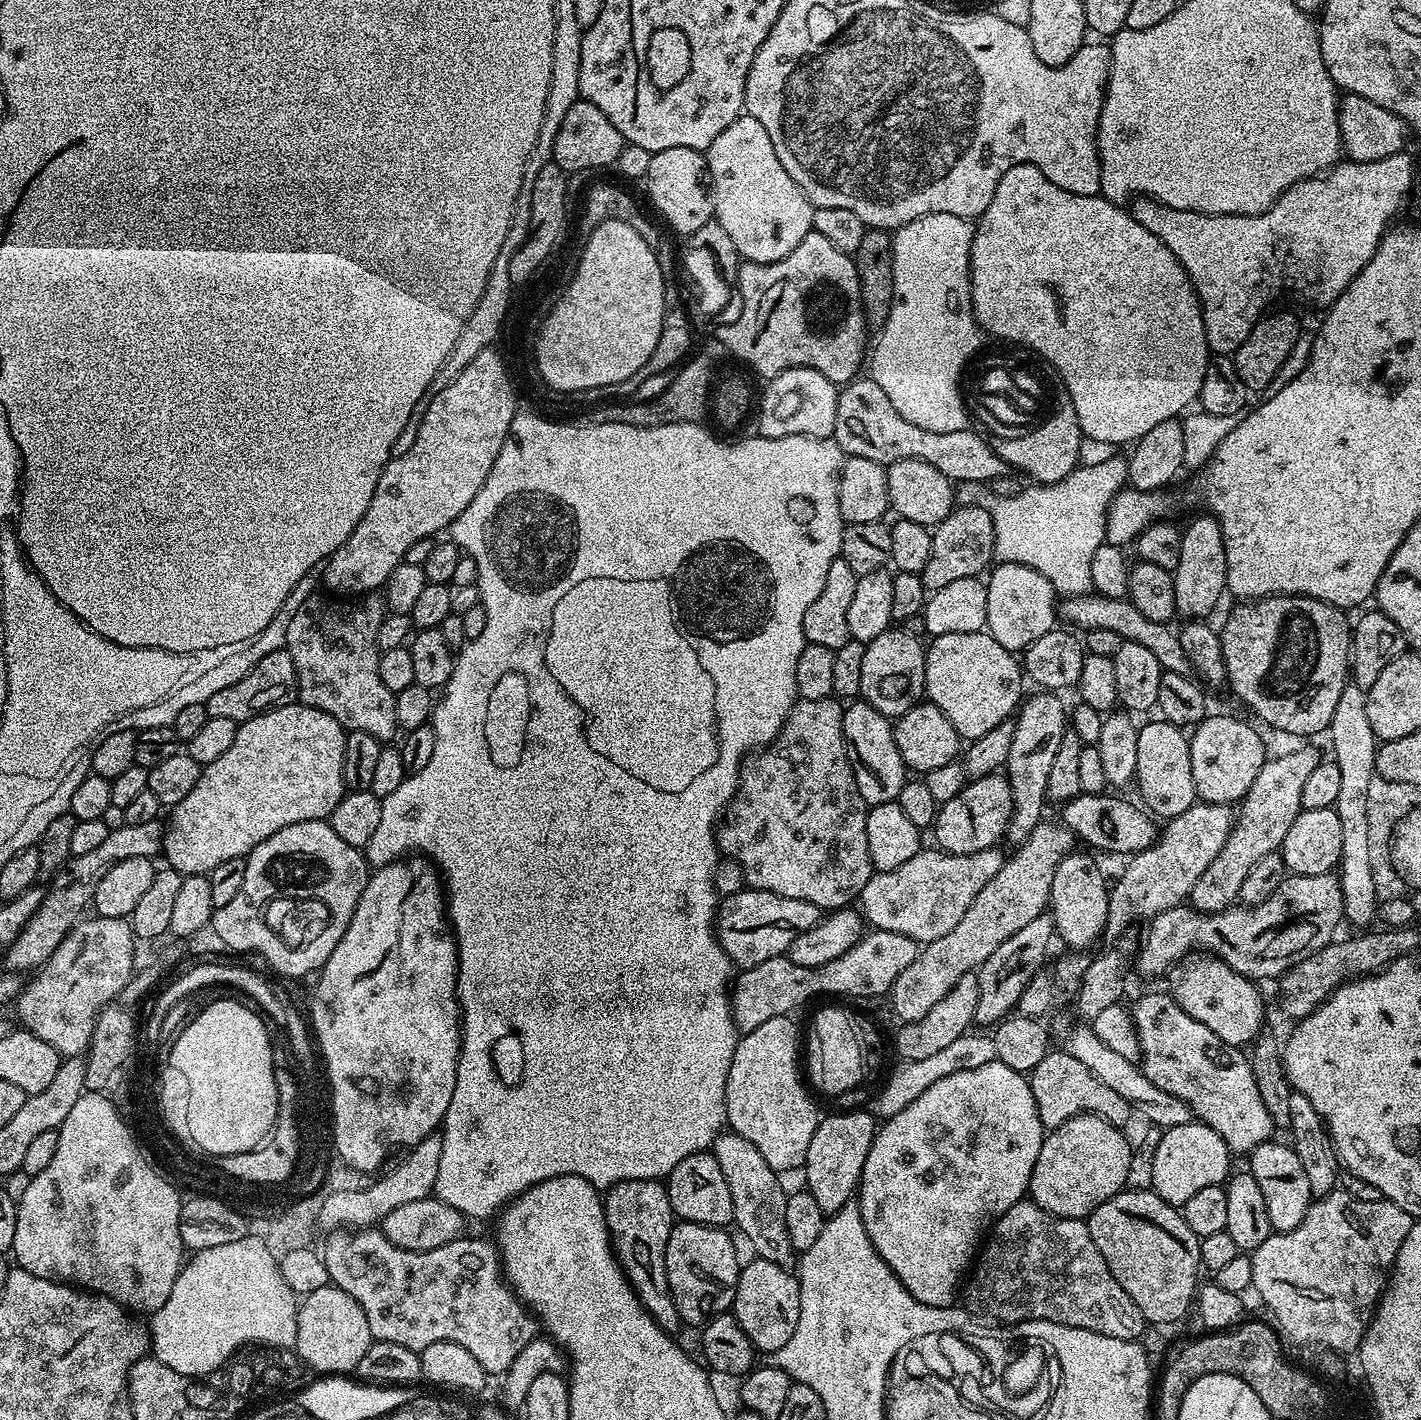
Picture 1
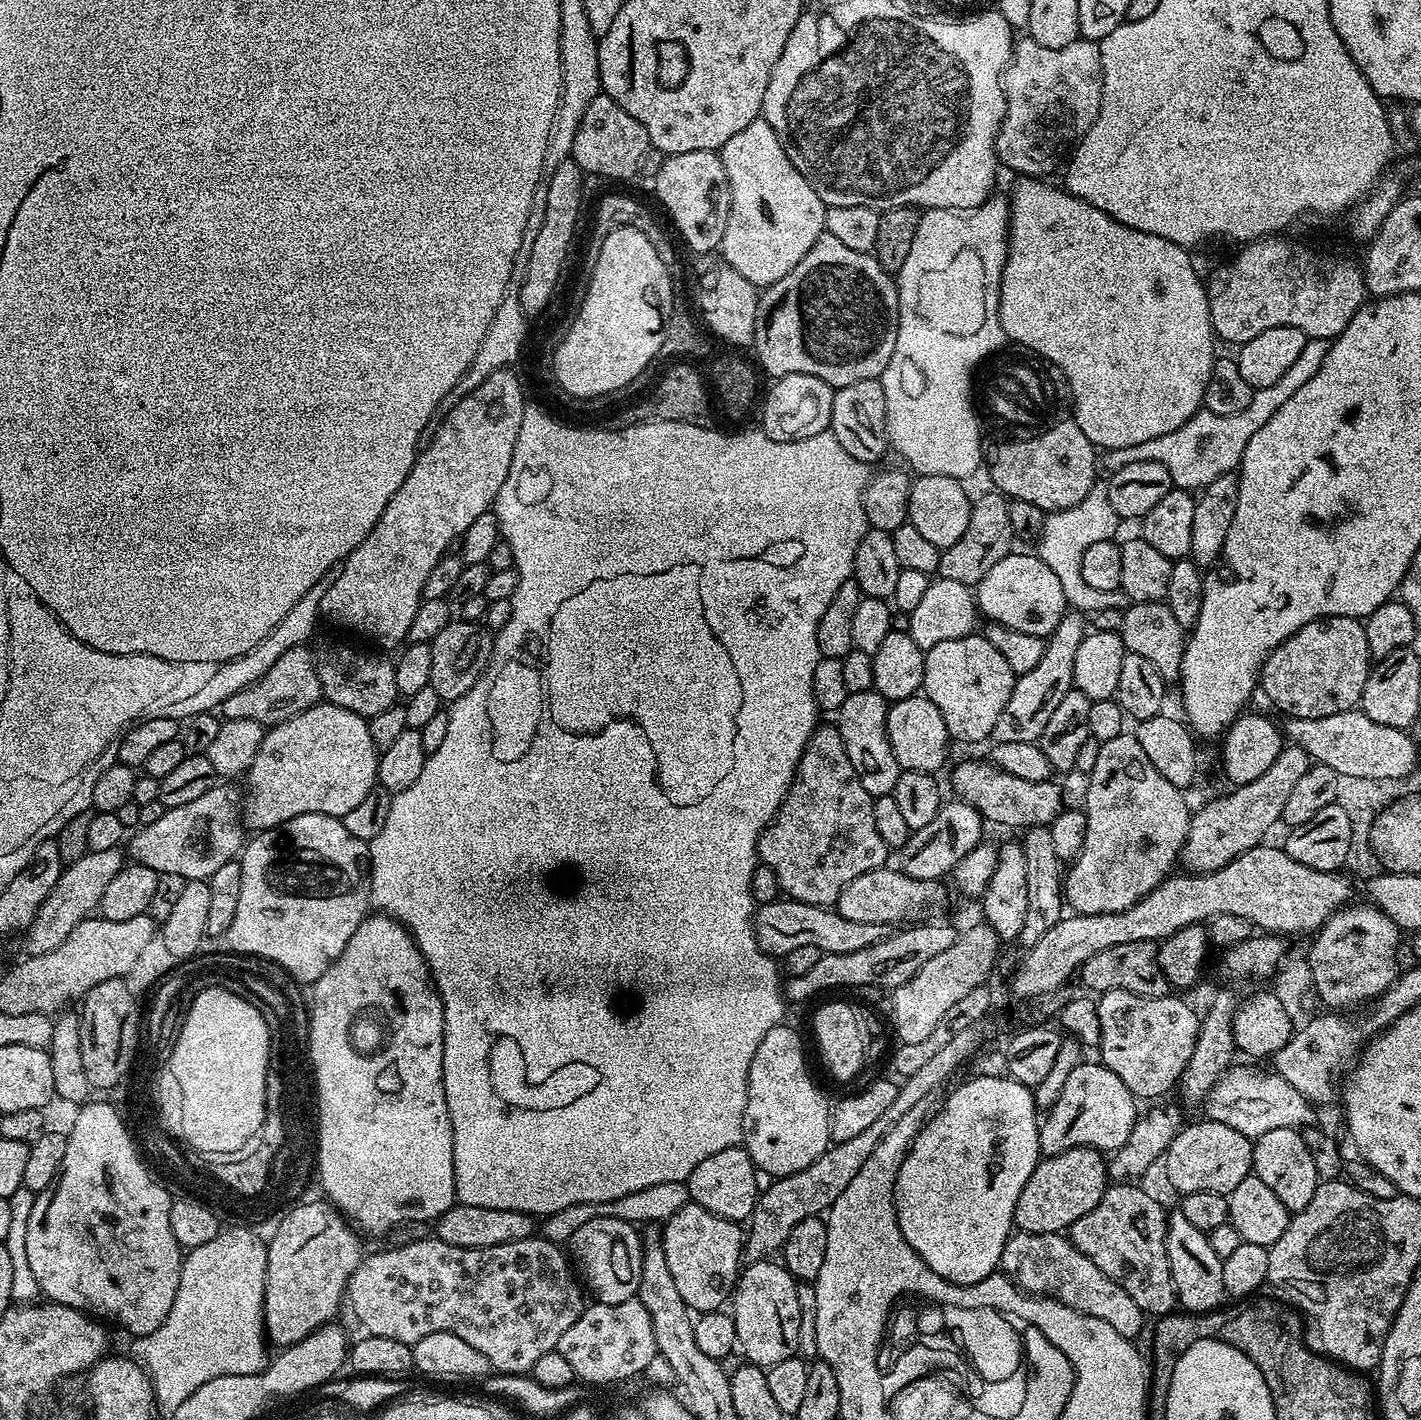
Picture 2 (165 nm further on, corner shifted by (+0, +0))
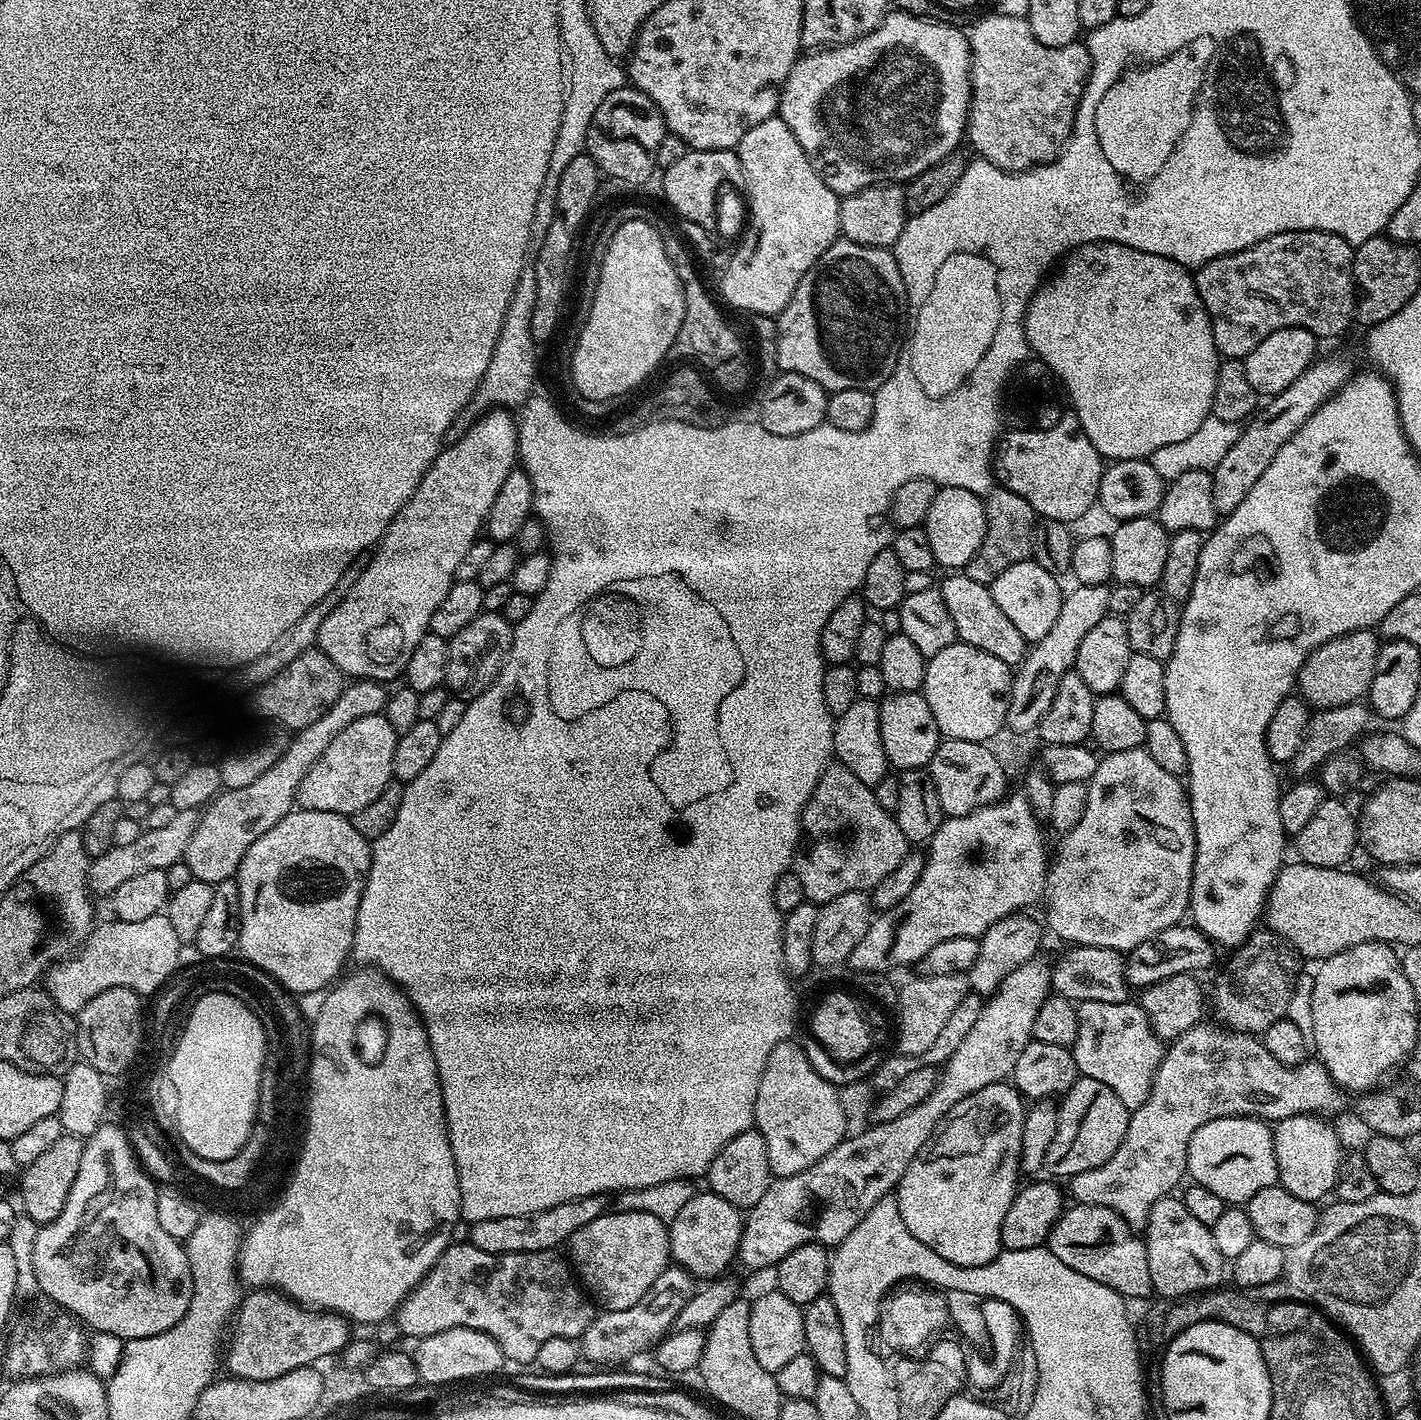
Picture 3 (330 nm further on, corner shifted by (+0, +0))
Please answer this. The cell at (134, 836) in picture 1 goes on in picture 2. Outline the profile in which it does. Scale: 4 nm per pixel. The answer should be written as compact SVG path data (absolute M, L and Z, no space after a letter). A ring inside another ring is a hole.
M217 783L195 802L186 802L186 806L165 808L158 822L135 829L126 844L127 855L160 874L182 874L184 880L207 880L214 870L237 859L246 843L246 825L242 819L241 789L239 792L228 784L231 783Z

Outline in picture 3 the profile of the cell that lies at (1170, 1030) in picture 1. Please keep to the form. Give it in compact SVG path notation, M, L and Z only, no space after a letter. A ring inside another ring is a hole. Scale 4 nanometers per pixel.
M1079 1002L1076 1013L1078 1034L1070 1051L1077 1073L1098 1078L1098 1082L1110 1086L1110 1090L1122 1098L1122 1106L1130 1110L1142 1106L1152 1089L1154 1074L1162 1062L1166 1044L1154 1034L1139 1003Z

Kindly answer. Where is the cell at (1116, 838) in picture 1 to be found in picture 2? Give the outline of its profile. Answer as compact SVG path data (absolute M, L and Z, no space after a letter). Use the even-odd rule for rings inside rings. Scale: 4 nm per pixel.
M987 759L964 760L952 772L952 788L955 799L974 806L989 825L1001 824L1004 828L1043 828L1050 826L1054 818L1064 811L1066 801L1055 784L1055 779L1044 781L1026 781L1025 778L1016 778Z

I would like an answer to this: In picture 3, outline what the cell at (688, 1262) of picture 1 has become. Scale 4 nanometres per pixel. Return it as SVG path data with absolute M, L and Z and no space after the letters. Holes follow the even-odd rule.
M700 1190L686 1207L667 1225L671 1259L684 1268L694 1278L701 1276L701 1281L708 1282L713 1278L723 1277L732 1260L737 1259L740 1251L740 1239L744 1233L745 1217L741 1209L736 1208L726 1198L710 1190Z

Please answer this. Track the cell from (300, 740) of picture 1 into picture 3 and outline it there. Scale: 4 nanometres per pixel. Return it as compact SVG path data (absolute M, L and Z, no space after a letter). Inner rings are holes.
M382 714L358 718L336 735L334 742L310 766L302 778L296 804L306 810L322 810L330 814L351 817L369 802L374 802L386 785L393 783L394 746L397 733Z

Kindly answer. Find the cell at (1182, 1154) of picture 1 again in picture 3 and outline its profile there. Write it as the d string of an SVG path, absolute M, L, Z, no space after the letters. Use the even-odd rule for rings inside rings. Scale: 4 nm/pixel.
M1254 1116L1214 1118L1206 1126L1198 1126L1188 1143L1187 1175L1191 1183L1206 1186L1228 1206L1247 1205L1258 1190L1266 1190L1279 1181L1272 1128Z

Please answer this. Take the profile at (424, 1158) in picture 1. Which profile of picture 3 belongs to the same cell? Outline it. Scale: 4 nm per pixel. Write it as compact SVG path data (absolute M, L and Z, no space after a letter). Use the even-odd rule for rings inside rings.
M270 1288L249 1291L241 1299L230 1324L230 1335L222 1352L222 1364L228 1367L227 1375L244 1380L268 1380L289 1374L295 1368L312 1366L316 1358L343 1353L353 1339L349 1321L336 1312L322 1312L304 1308L290 1297Z

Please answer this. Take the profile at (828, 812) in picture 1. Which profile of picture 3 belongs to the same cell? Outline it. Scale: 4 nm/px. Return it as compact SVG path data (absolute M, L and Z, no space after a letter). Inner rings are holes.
M838 762L829 763L820 781L816 783L814 794L804 807L804 816L800 819L802 829L802 847L794 860L794 870L798 874L798 882L802 882L805 901L817 906L830 902L831 899L844 894L846 891L860 891L867 893L878 886L882 878L894 874L898 870L898 862L906 858L910 845L906 834L898 830L895 815L882 806L878 806L875 791L869 785L858 782L846 766Z

